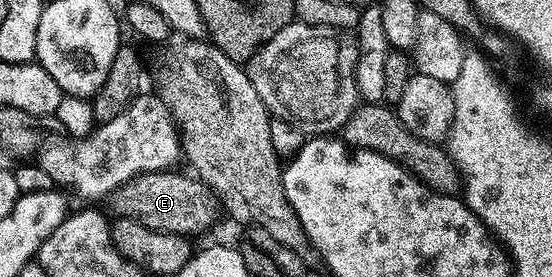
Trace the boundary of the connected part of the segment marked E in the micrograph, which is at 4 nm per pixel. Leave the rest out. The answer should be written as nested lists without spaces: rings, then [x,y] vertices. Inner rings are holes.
[[[178,170],[144,172],[142,176],[123,182],[107,197],[107,204],[113,207],[113,216],[122,220],[137,220],[143,226],[160,232],[170,232],[190,238],[196,232],[205,232],[217,220],[219,204],[209,185],[196,175],[184,176]]]

